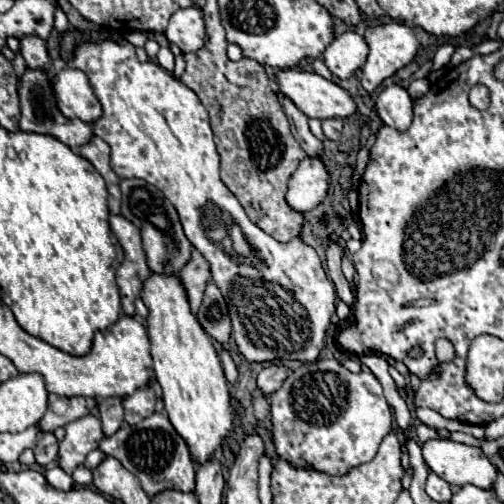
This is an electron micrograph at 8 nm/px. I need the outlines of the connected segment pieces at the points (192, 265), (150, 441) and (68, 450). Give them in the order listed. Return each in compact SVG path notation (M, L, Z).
M193 249L191 261L179 271L177 277L179 277L181 285L185 287L191 311L197 313L197 309L201 305L201 299L203 299L205 285L211 279L211 275L209 275L209 263L201 257L201 253L197 249Z
M153 413L137 425L123 423L113 437L101 441L99 449L105 455L115 457L127 471L131 471L141 481L149 497L165 489L177 489L185 493L191 493L195 489L195 463L191 459L191 453L165 415Z
M85 415L77 421L65 425L65 437L59 445L59 467L65 473L73 473L73 469L85 461L87 453L97 449L97 443L103 439L101 421L95 415Z

